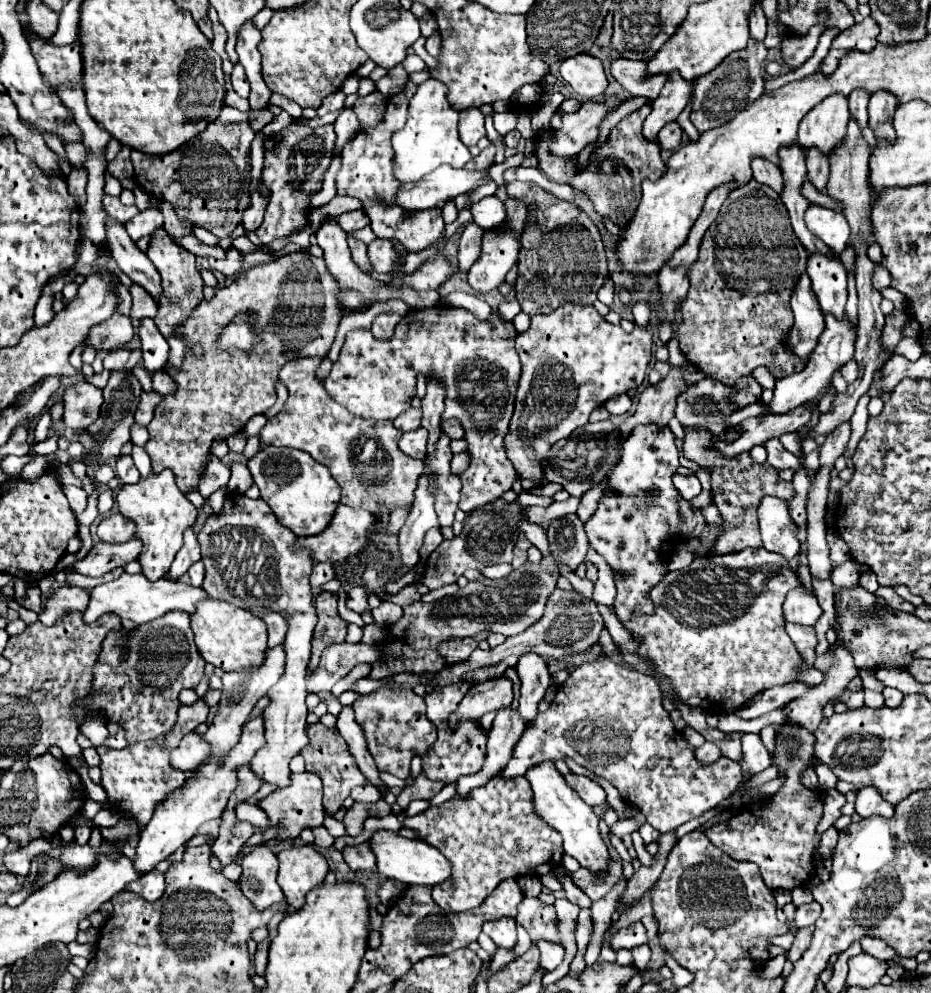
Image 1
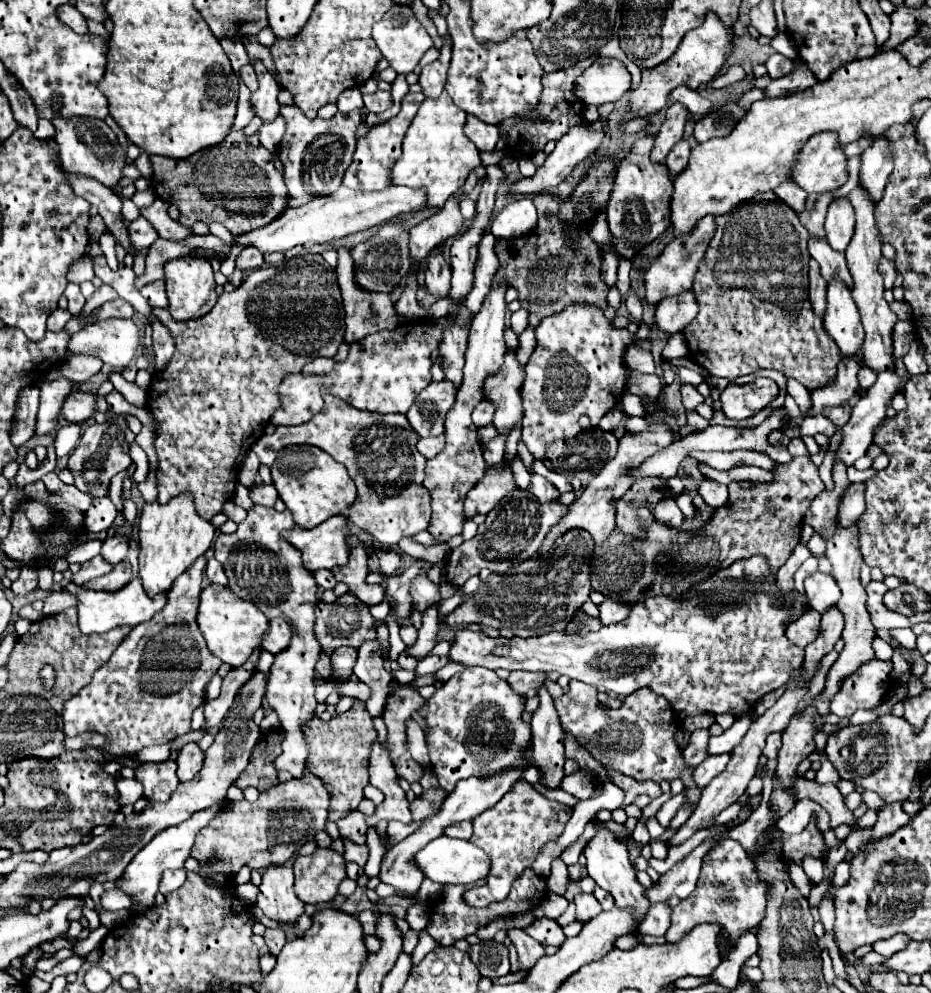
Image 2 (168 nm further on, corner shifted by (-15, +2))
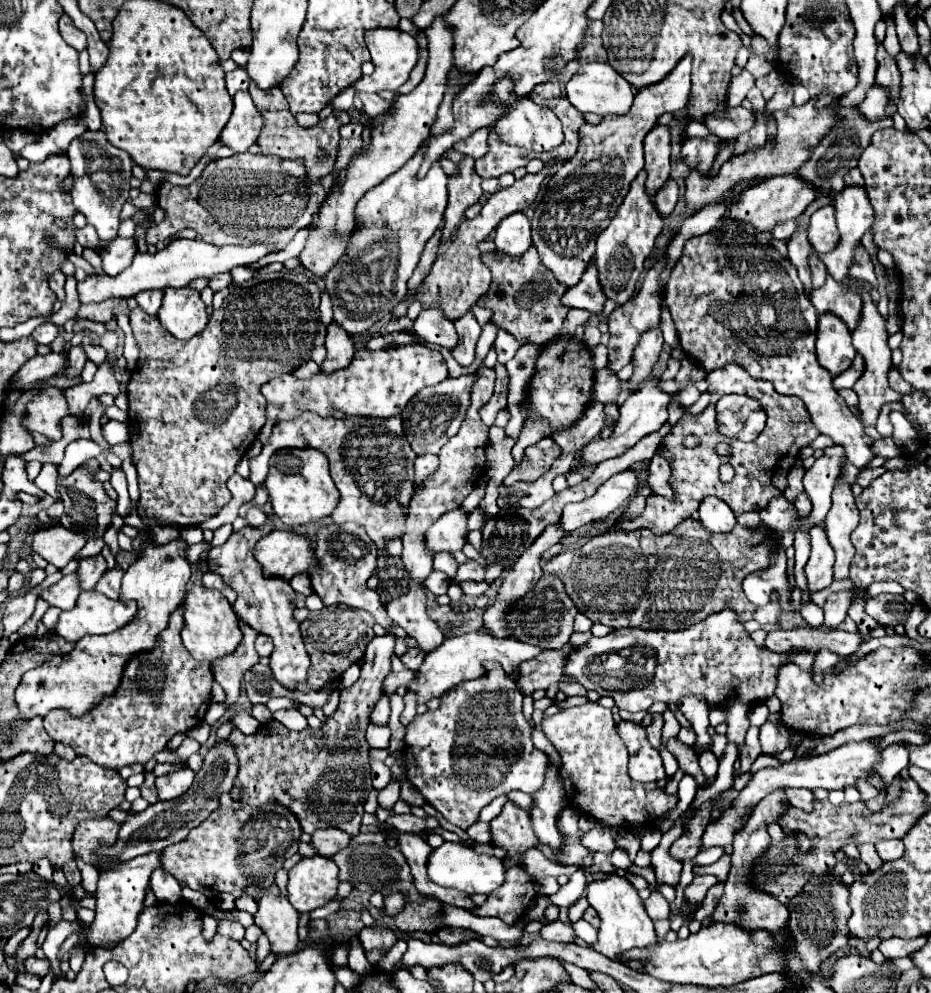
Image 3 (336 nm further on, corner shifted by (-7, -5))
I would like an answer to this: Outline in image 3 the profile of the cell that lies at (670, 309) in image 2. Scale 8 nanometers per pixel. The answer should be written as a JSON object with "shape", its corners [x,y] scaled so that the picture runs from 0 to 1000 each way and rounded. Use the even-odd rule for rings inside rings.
{"shape":[[[698,331],[696,335],[692,335],[692,339],[687,341],[687,345],[681,351],[679,358],[679,366],[681,366],[681,376],[672,386],[672,394],[683,394],[690,390],[690,386],[698,380],[700,370],[707,364],[707,358],[711,353],[713,341],[711,341],[711,333],[709,331]]]}

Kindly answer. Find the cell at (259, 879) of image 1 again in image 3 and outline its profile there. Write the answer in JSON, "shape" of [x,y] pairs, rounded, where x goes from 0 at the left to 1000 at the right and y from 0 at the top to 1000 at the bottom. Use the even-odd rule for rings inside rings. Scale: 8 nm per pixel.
{"shape":[[[292,899],[281,903],[273,930],[288,942],[290,960],[305,964],[320,958],[320,919],[307,903]]]}

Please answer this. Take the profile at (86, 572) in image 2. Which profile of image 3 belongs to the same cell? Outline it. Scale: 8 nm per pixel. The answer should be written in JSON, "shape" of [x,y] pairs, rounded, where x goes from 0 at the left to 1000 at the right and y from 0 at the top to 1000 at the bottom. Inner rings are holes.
{"shape":[[[75,577],[71,581],[67,581],[60,589],[43,595],[41,601],[45,601],[52,609],[71,615],[71,613],[77,613],[82,609],[84,599],[86,599],[84,581],[82,581],[82,577]]]}

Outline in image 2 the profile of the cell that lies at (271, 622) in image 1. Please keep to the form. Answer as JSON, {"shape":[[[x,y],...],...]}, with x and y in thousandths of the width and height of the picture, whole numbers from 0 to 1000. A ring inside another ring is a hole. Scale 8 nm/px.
{"shape":[[[292,622],[290,636],[284,640],[281,653],[292,659],[299,659],[301,655],[307,655],[311,645],[314,645],[314,630],[309,630],[309,626],[305,626],[305,622]]]}

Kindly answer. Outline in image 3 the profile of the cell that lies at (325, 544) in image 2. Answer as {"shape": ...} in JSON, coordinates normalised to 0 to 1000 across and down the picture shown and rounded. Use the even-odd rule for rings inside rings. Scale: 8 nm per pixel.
{"shape":[[[290,535],[284,539],[273,549],[273,561],[279,565],[284,581],[314,583],[318,577],[339,571],[331,541],[309,535]]]}

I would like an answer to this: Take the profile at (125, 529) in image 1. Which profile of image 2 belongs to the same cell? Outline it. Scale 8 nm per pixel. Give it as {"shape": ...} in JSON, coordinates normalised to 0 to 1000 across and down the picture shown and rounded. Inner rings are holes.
{"shape":[[[122,538],[118,542],[112,544],[112,550],[110,550],[110,560],[118,566],[118,568],[127,568],[135,562],[137,558],[137,552],[140,552],[140,542],[135,538]]]}

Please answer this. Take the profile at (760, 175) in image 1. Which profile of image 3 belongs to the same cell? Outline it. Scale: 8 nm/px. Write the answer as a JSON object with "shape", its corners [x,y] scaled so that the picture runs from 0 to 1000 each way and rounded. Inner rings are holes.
{"shape":[[[844,223],[840,227],[834,227],[831,231],[831,241],[846,241],[855,233],[855,223]]]}

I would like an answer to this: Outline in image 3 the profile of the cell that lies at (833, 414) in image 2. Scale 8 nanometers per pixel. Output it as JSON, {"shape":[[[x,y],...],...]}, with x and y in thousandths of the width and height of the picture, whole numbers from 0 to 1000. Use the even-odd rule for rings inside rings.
{"shape":[[[760,235],[754,239],[745,239],[735,247],[735,257],[728,263],[728,267],[724,269],[718,289],[715,289],[715,297],[713,297],[718,311],[722,315],[722,321],[726,325],[728,343],[730,343],[735,355],[739,360],[743,360],[743,364],[748,368],[756,370],[758,374],[773,372],[782,366],[793,366],[808,380],[827,384],[836,396],[859,400],[866,406],[868,416],[870,416],[874,428],[881,432],[881,436],[892,438],[898,448],[904,448],[909,454],[909,462],[922,474],[932,472],[932,466],[939,460],[937,442],[928,436],[926,426],[919,424],[913,410],[907,406],[907,402],[894,390],[894,378],[887,372],[883,372],[876,362],[874,343],[876,343],[879,315],[876,315],[876,311],[872,311],[872,305],[866,299],[856,272],[853,267],[823,267],[823,263],[821,263],[831,262],[825,264],[832,266],[838,264],[838,256],[825,247],[829,241],[829,235],[818,235],[812,239],[811,244],[817,248],[821,257],[818,257],[816,249],[810,245],[793,245],[793,247],[776,245],[773,247]]]}

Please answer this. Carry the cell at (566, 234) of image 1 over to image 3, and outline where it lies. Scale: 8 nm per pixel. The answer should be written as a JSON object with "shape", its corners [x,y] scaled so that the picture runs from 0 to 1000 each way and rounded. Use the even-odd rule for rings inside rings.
{"shape":[[[569,249],[561,259],[546,259],[544,255],[528,253],[518,255],[520,267],[528,273],[528,289],[516,299],[513,307],[528,313],[526,323],[552,337],[554,341],[567,341],[571,345],[584,345],[597,337],[606,325],[610,311],[602,305],[606,297],[606,287],[595,281],[595,277],[580,265],[576,249]]]}

